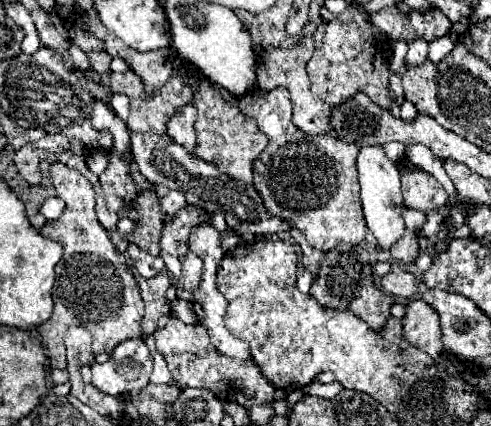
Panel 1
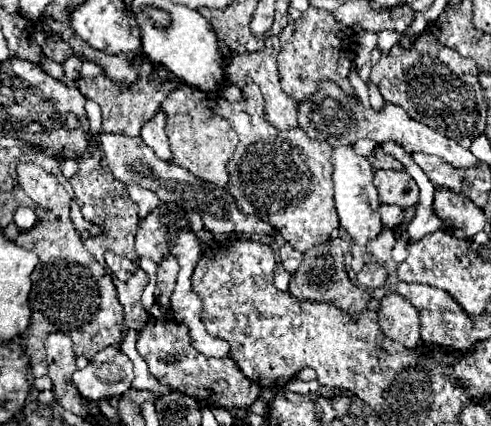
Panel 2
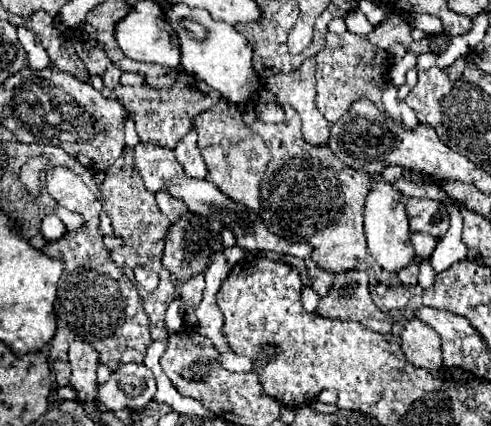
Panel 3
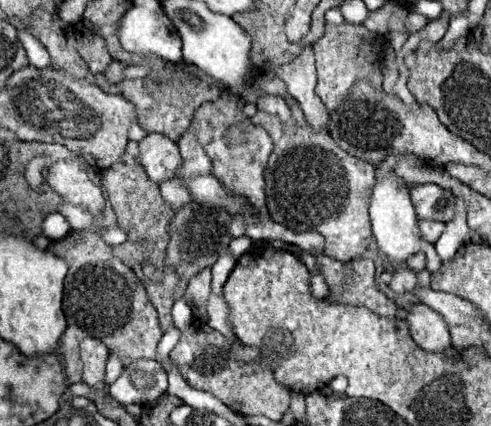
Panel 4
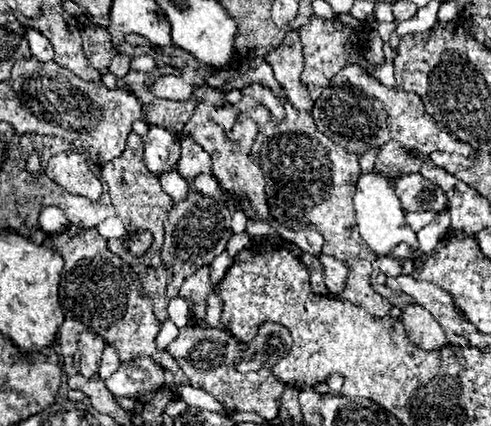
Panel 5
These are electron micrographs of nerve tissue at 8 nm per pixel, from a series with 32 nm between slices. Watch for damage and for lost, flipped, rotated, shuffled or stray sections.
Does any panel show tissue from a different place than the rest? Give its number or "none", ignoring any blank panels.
none

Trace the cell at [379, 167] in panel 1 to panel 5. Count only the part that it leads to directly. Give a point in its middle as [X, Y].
[379, 212]

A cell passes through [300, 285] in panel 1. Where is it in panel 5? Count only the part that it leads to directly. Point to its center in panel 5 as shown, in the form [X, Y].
[316, 274]

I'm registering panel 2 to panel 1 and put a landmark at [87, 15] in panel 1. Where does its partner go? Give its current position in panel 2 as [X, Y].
[54, 21]

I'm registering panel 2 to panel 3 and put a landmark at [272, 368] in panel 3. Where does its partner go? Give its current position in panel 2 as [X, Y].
[249, 349]

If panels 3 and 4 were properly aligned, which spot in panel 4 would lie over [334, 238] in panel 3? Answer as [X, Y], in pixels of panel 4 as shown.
[339, 226]

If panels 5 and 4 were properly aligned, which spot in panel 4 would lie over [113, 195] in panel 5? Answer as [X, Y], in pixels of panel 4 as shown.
[114, 201]

